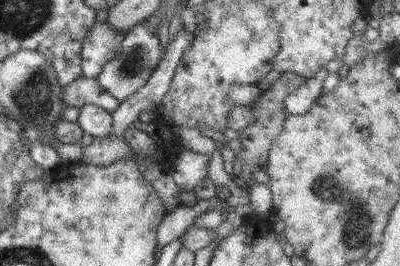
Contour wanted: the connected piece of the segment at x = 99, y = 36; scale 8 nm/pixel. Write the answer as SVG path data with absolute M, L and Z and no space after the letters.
M106 21L94 24L82 41L80 60L83 76L96 79L104 65L116 56L117 48L127 33L110 28Z

